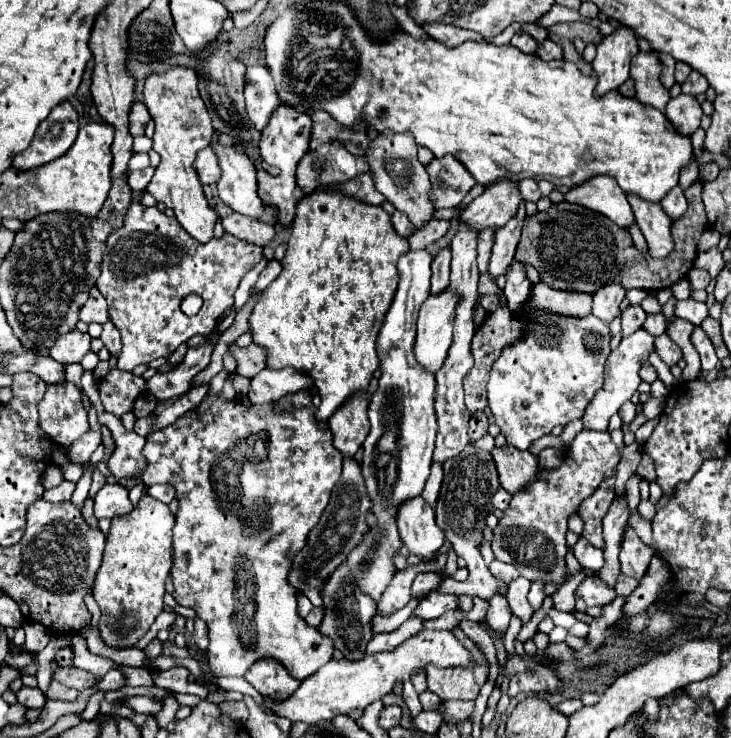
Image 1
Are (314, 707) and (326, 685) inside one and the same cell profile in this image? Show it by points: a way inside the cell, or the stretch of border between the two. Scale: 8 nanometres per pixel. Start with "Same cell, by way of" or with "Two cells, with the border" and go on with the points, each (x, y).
Same cell, by way of (313, 704)

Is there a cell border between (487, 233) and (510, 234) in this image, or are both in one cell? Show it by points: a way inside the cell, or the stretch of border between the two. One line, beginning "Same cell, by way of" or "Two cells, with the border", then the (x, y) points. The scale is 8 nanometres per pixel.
Two cells, with the border (487, 272), (487, 265), (489, 264), (492, 248), (495, 244), (496, 229)

